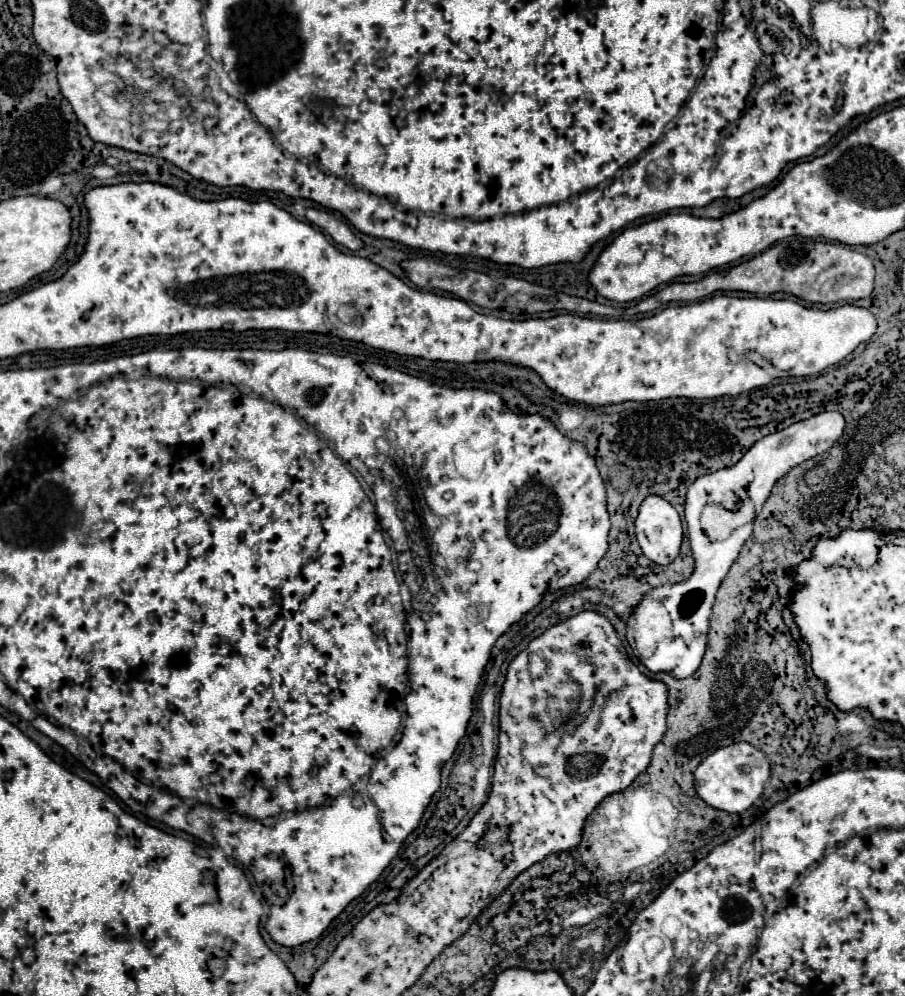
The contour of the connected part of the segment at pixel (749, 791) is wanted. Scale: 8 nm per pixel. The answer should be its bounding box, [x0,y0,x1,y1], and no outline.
[694,742,770,812]

